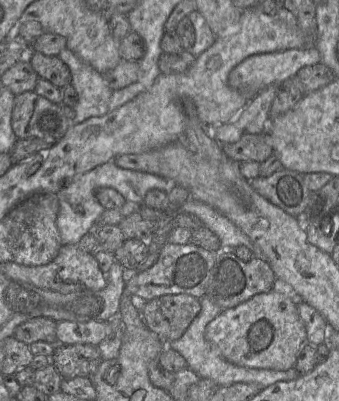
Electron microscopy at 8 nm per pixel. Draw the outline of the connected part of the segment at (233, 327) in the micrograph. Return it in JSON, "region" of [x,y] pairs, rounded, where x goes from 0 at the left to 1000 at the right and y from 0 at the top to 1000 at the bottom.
{"region":[[[805,721],[755,733],[687,768],[652,773],[608,813],[605,843],[693,910],[832,925],[870,915],[882,878],[906,855],[903,818],[876,763]]]}

